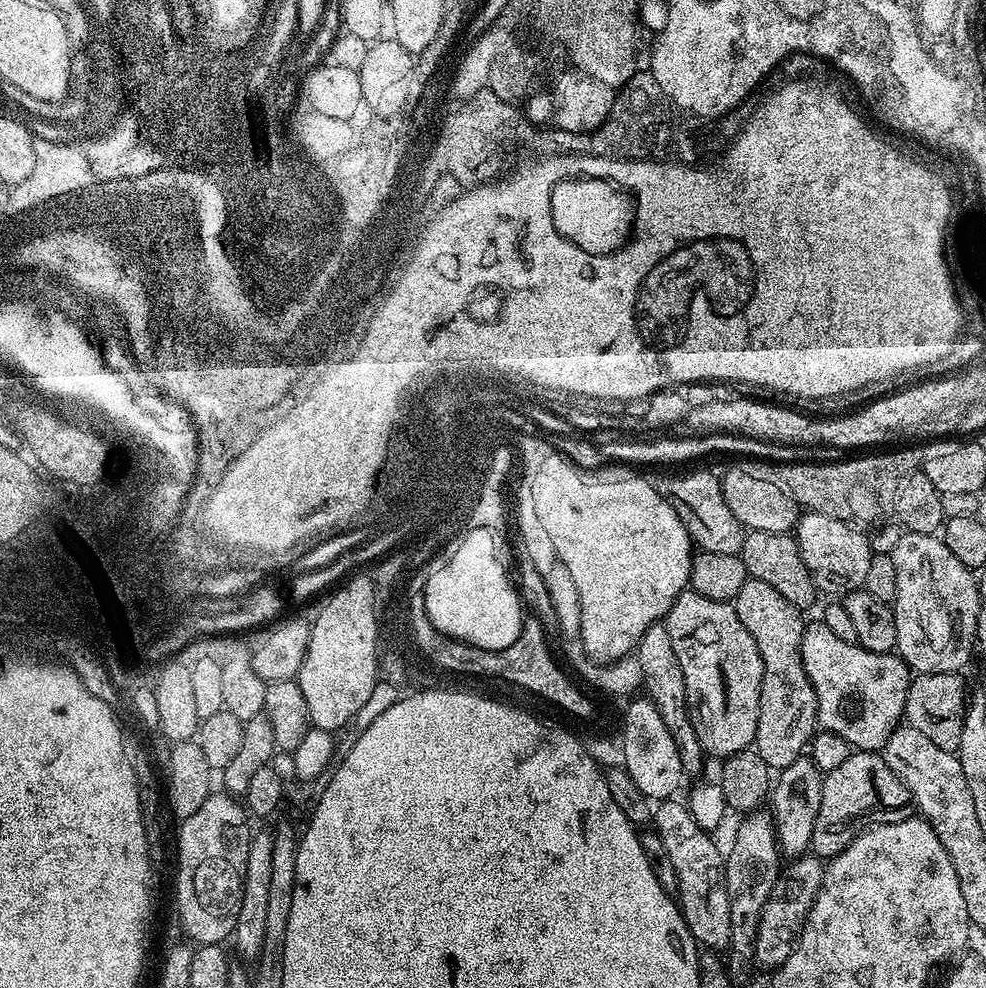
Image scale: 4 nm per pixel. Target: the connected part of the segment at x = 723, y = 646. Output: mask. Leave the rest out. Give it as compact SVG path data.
M685 590L668 611L666 627L674 642L674 654L678 654L678 662L684 671L684 685L698 721L696 735L700 737L705 753L709 757L727 758L743 748L752 748L760 713L762 658L758 654L758 646L754 646L754 638L750 638L750 630L742 626L735 607L729 601L702 598L702 594Z

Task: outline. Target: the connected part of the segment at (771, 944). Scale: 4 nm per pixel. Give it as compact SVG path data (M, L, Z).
M805 854L797 856L787 865L786 871L782 876L782 892L773 895L772 899L766 901L762 910L762 918L758 926L756 935L756 959L757 965L775 970L786 962L786 958L792 952L794 941L807 918L812 904L816 901L818 890L822 886L822 878L826 867L825 861L815 854Z

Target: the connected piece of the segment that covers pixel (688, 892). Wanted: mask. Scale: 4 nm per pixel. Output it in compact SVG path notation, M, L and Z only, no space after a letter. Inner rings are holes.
M676 798L657 803L654 808L654 830L661 836L662 844L670 854L671 865L677 874L678 903L690 934L704 950L724 950L730 942L730 898L724 881L725 853L711 840L713 838L691 816L689 810Z

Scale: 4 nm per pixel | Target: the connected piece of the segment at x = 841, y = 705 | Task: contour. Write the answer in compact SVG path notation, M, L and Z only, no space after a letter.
M816 618L816 621L805 623L804 633L802 634L802 666L806 666L806 674L810 678L810 682L814 686L814 694L818 702L818 710L816 711L816 719L819 727L825 732L833 732L842 738L846 738L846 742L853 749L862 752L880 752L886 746L886 742L890 738L890 734L904 720L904 707L906 706L906 694L908 693L908 685L912 683L913 673L907 664L900 659L899 655L883 652L882 654L874 654L870 650L866 650L861 644L847 644L842 642L842 638L835 636L830 626L826 626L823 619Z

